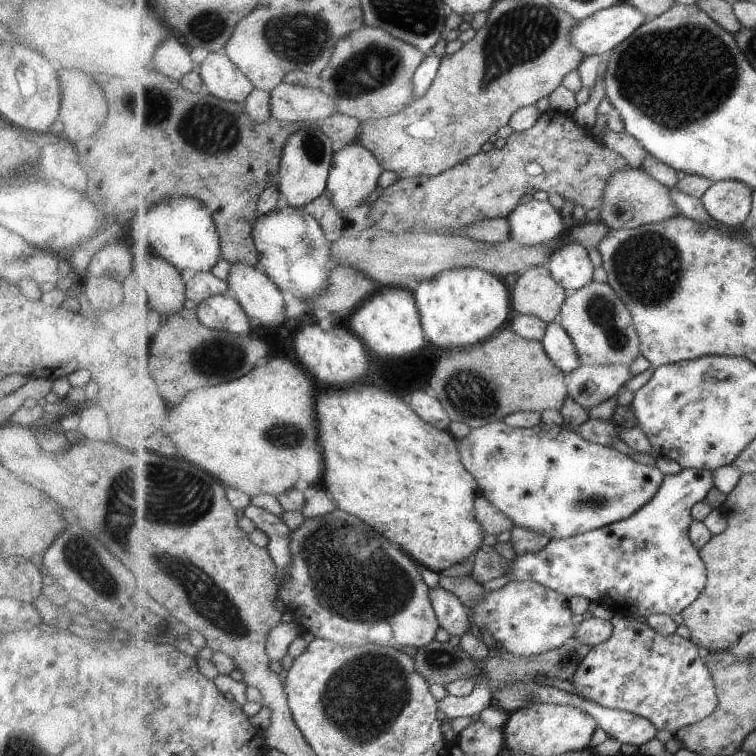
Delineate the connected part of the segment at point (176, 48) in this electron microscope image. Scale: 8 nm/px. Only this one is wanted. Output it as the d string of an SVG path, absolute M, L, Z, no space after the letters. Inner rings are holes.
M169 36L169 40L157 48L155 54L155 64L163 74L169 74L169 78L181 80L185 74L191 72L197 64L191 58L191 52L179 36ZM183 42L183 44L179 44Z

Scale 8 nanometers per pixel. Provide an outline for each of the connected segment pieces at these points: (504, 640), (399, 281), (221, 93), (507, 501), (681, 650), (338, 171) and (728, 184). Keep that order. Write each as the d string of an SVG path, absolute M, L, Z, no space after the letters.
M511 581L470 608L477 629L490 635L502 650L517 657L533 657L561 648L577 633L569 597L535 581Z
M602 220L587 221L579 226L573 224L555 240L537 246L523 246L513 239L503 244L487 244L471 240L469 236L443 236L435 233L395 234L371 226L358 228L347 224L339 234L332 236L331 254L335 267L349 264L359 272L367 272L371 278L385 284L385 287L397 286L415 292L423 280L429 280L432 276L451 268L483 268L485 272L493 272L499 277L509 276L509 273L522 274L532 267L544 265L563 244L577 242L586 245L588 249L598 248L610 230Z
M223 51L209 53L201 63L200 73L208 88L208 94L221 100L245 104L256 89L250 77Z
M503 420L486 424L459 440L467 470L478 480L481 496L513 520L515 526L549 536L551 540L573 538L633 516L658 494L666 477L659 468L635 462L616 449L595 444L579 436L575 427L559 428L539 423L533 427L511 427Z
M616 614L613 618L613 636L607 642L594 646L569 680L574 692L583 699L601 706L627 711L651 720L658 730L674 735L683 727L699 724L711 716L719 706L718 689L714 676L706 662L699 656L699 646L694 641L677 634L663 636L645 621L637 617Z
M353 141L341 147L339 152L334 152L333 162L324 194L333 200L340 212L361 206L379 186L379 176L384 170L378 157L361 142Z
M720 180L701 197L712 218L737 227L749 221L755 189L739 180Z

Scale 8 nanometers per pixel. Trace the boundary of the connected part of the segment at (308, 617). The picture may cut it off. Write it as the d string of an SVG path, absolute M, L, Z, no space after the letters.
M343 509L335 510L327 516L315 516L315 518L307 518L303 523L291 532L291 554L293 554L293 564L289 568L289 578L285 582L278 582L279 591L278 598L281 598L286 605L288 611L291 611L295 621L307 631L314 634L315 638L328 639L343 645L365 645L375 644L381 646L393 646L394 648L411 648L425 647L430 644L440 628L440 623L431 600L431 591L429 586L425 584L423 576L421 576L421 566L411 558L409 554L401 548L395 548L387 538L379 536L373 528L369 528L367 524L363 524L359 518L349 516Z

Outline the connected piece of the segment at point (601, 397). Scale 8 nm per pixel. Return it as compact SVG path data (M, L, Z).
M582 364L568 374L567 394L581 407L589 409L619 394L623 384L632 376L631 370L625 364Z

